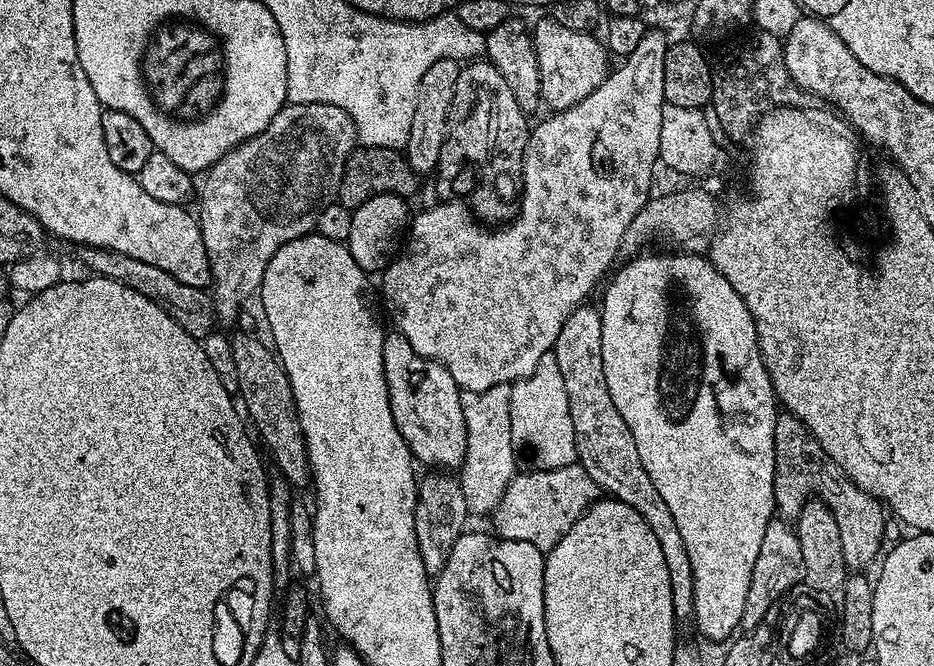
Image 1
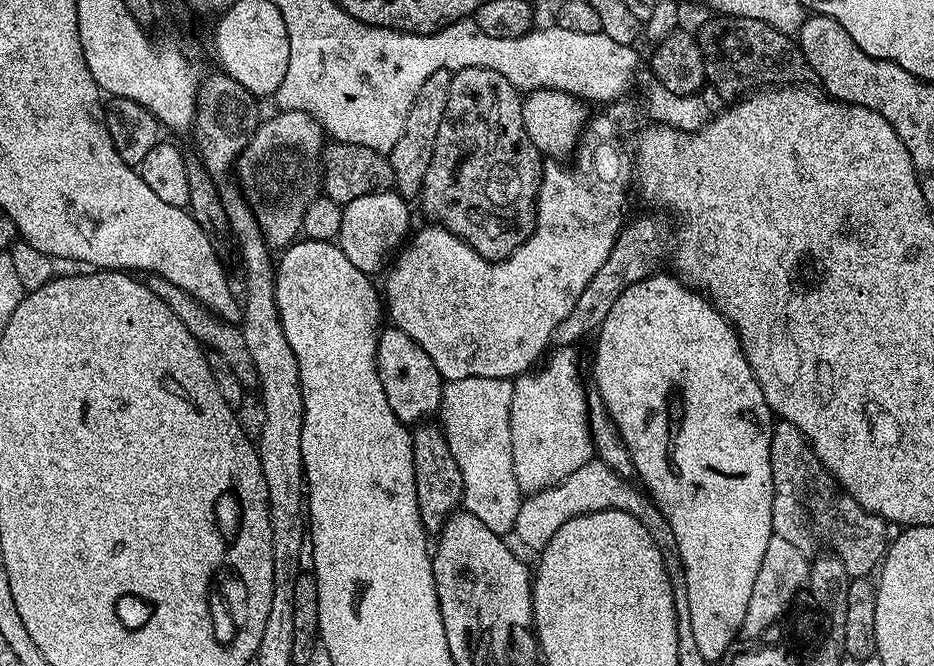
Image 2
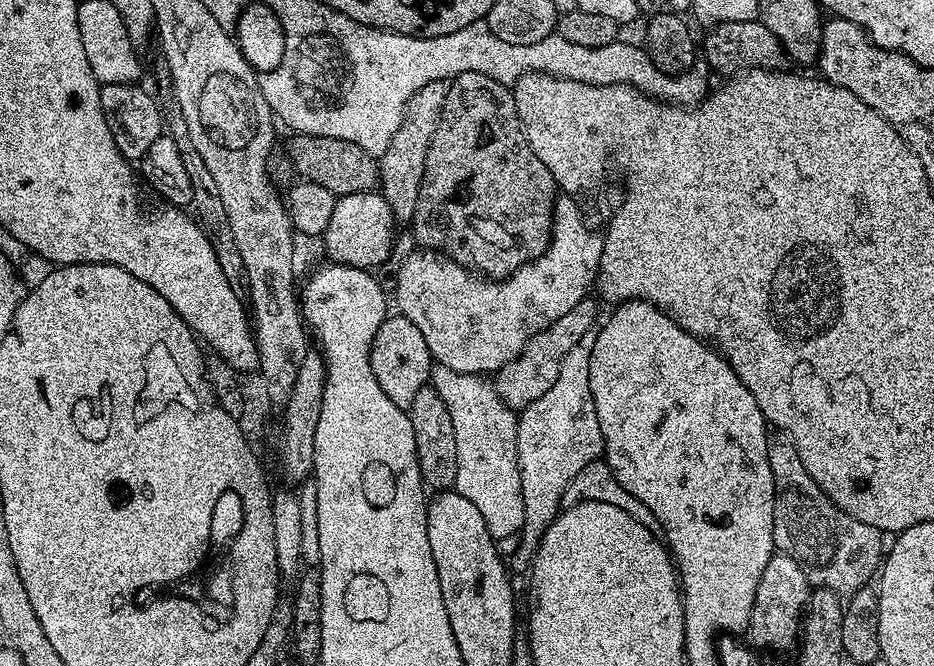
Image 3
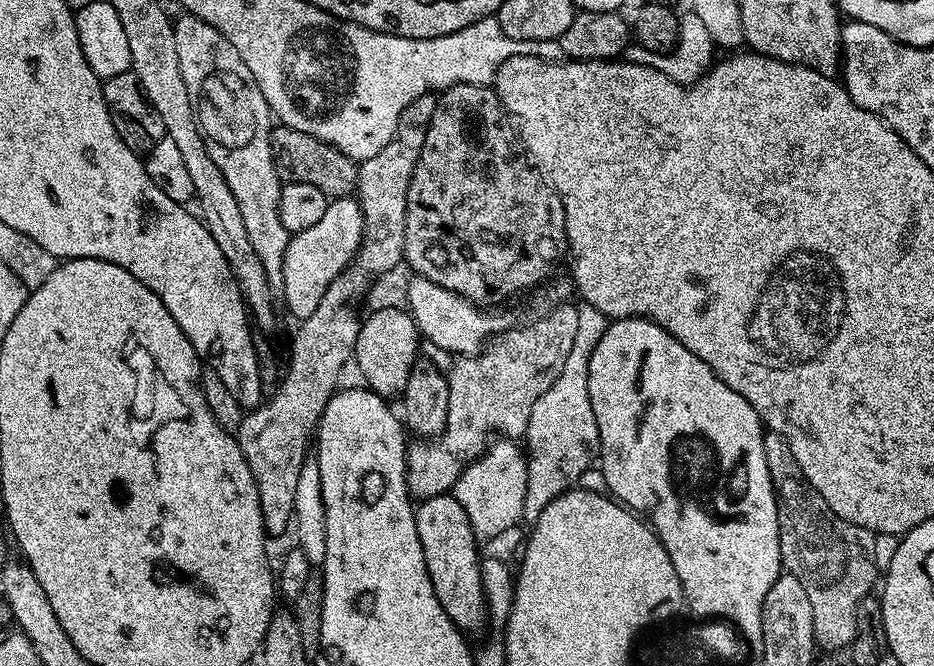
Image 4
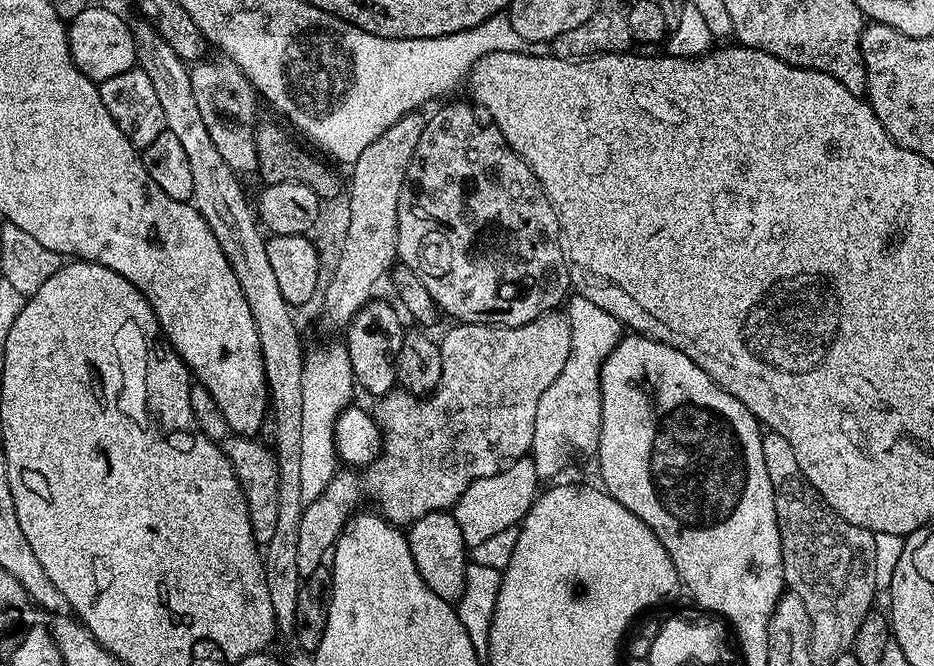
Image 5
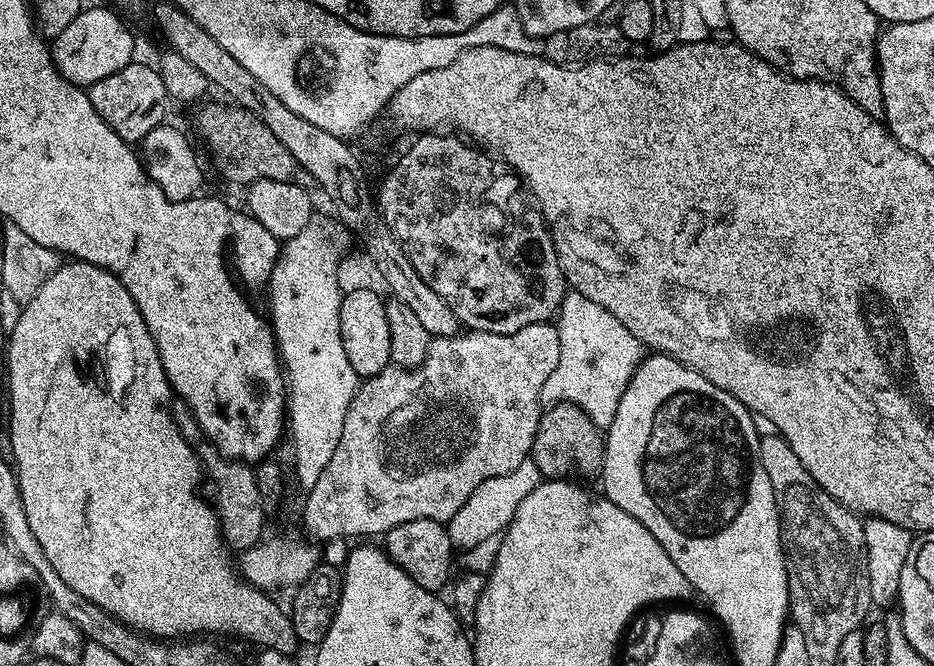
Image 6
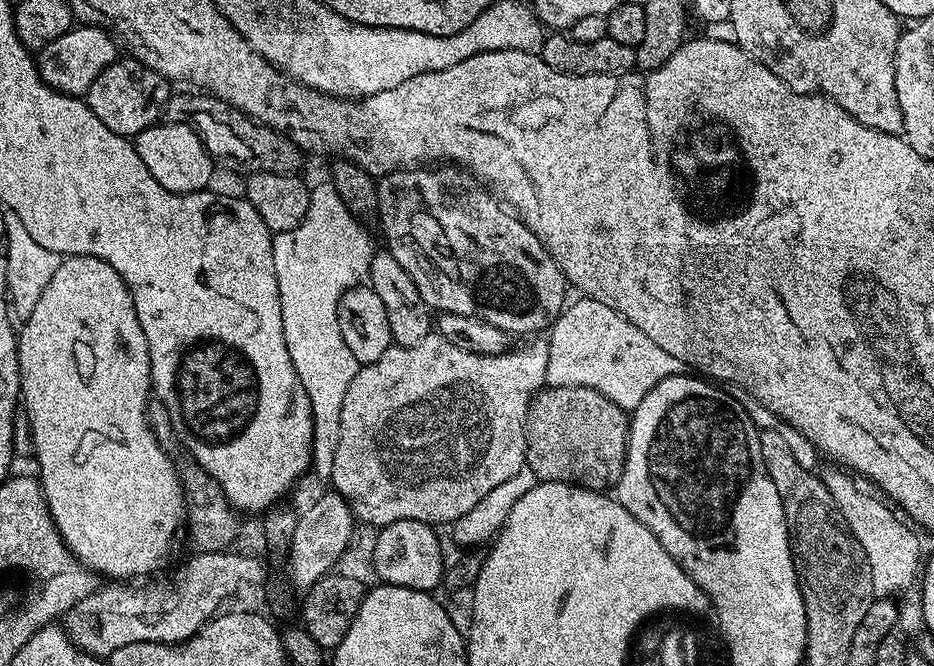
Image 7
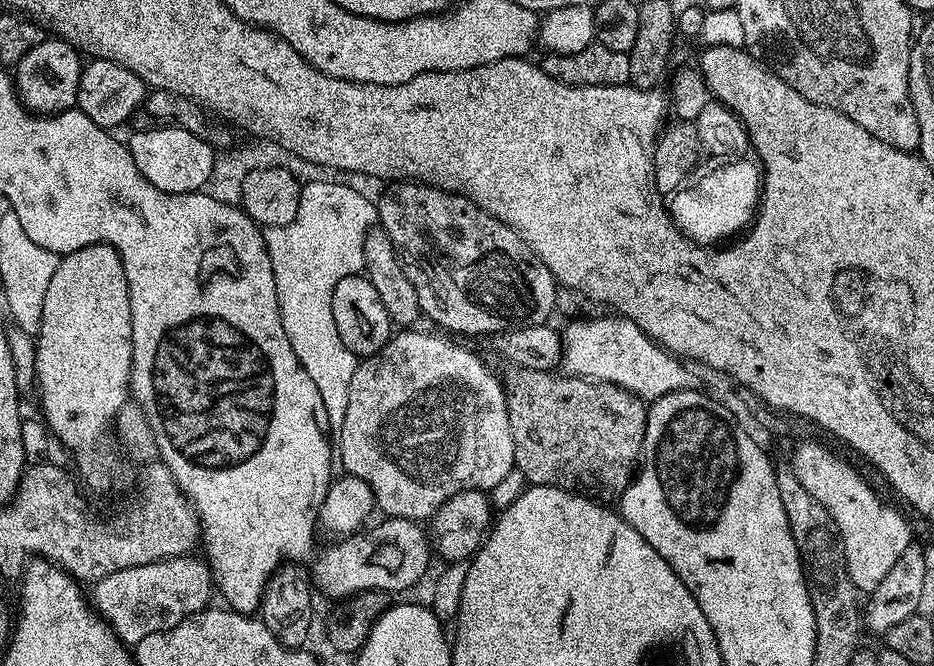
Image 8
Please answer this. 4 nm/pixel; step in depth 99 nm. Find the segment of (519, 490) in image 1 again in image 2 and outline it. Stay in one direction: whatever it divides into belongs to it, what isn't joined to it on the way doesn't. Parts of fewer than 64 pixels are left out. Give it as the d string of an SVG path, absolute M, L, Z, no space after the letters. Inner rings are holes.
M593 458L562 482L527 495L520 503L514 534L534 552L540 552L570 518L580 517L582 514L622 510L639 520L653 519L657 515L656 505L625 480L627 479L621 473L606 466L599 458Z

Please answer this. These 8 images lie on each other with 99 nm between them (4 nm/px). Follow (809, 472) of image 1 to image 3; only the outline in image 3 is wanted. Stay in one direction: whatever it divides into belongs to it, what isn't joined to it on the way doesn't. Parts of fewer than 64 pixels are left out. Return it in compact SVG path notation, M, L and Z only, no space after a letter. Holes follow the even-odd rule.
M776 434L768 442L770 474L776 487L774 542L777 553L794 558L807 569L809 581L847 598L877 575L885 551L880 531L843 512L810 478L798 450L787 435Z

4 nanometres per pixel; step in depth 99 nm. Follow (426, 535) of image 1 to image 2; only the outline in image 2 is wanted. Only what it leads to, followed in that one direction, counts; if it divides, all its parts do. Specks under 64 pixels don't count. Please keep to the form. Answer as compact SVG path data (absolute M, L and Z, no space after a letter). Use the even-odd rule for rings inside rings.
M424 422L412 432L412 453L414 454L414 482L418 494L418 510L424 528L430 534L438 534L444 529L444 522L461 507L464 499L462 470L454 462L450 446L443 431L435 423Z

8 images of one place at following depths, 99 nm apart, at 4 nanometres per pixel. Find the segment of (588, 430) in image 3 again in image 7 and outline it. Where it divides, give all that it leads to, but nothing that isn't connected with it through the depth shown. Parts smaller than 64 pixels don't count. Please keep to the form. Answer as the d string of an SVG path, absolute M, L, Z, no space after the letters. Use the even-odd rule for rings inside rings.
M576 298L556 317L546 336L548 361L546 384L550 388L582 386L596 390L619 408L631 410L658 382L671 376L683 376L686 369L674 354L666 354L662 346L650 342L634 322L620 321L610 306Z

